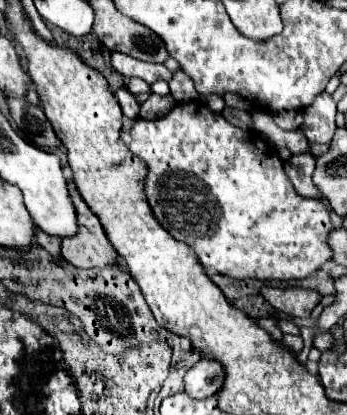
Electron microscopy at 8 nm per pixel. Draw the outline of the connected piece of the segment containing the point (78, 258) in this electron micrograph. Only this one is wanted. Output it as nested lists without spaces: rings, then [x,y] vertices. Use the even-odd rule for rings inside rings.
[[[68,182],[68,190],[78,212],[80,232],[78,236],[62,240],[62,254],[66,262],[78,268],[104,268],[118,264],[118,254],[108,242],[98,216],[88,208],[74,182]]]

